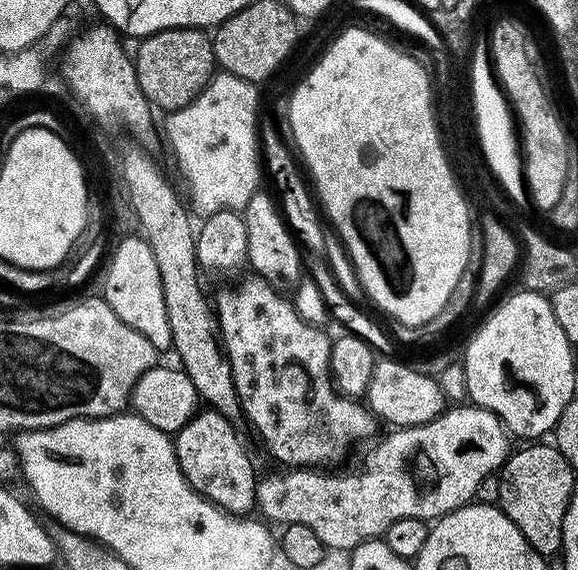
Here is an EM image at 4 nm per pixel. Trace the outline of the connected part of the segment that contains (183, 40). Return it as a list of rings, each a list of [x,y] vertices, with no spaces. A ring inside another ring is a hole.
[[[198,27],[165,29],[138,40],[139,48],[133,51],[137,85],[145,93],[152,108],[170,113],[189,105],[206,89],[217,71],[212,36]]]

